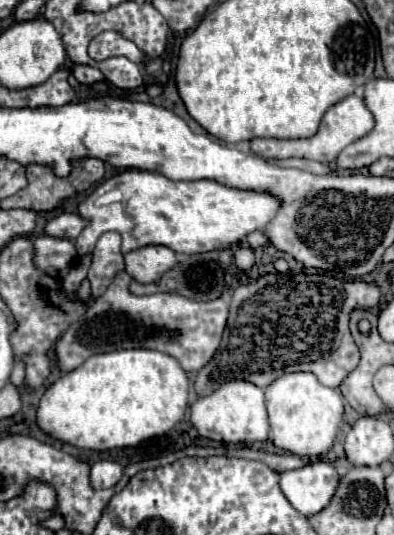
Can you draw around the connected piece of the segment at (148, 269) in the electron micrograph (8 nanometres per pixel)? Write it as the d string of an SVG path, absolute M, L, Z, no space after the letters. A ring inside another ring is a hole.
M143 246L125 254L125 270L137 282L157 282L177 264L177 254L167 246Z

